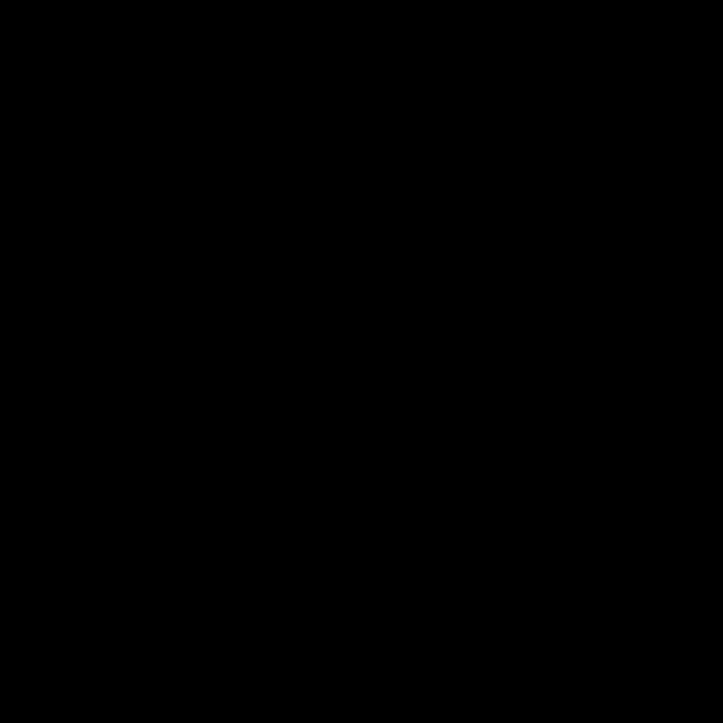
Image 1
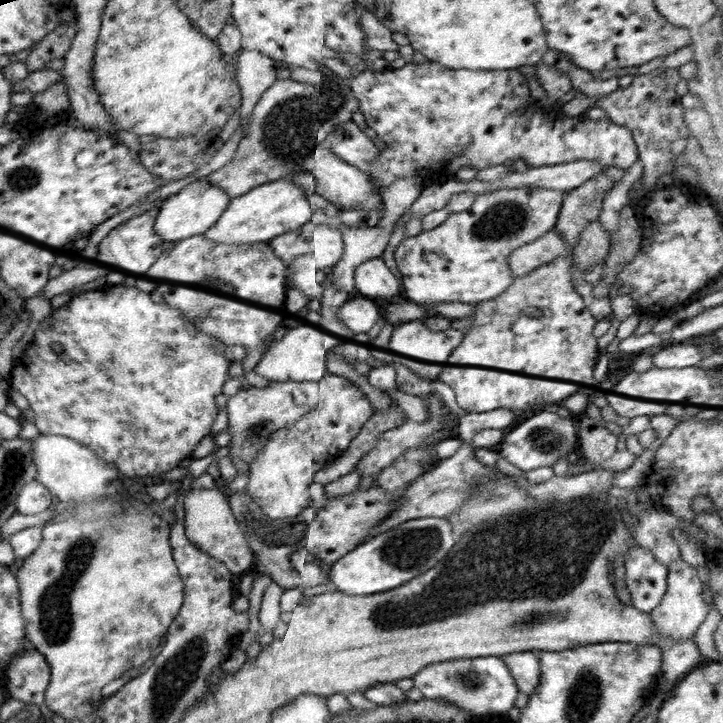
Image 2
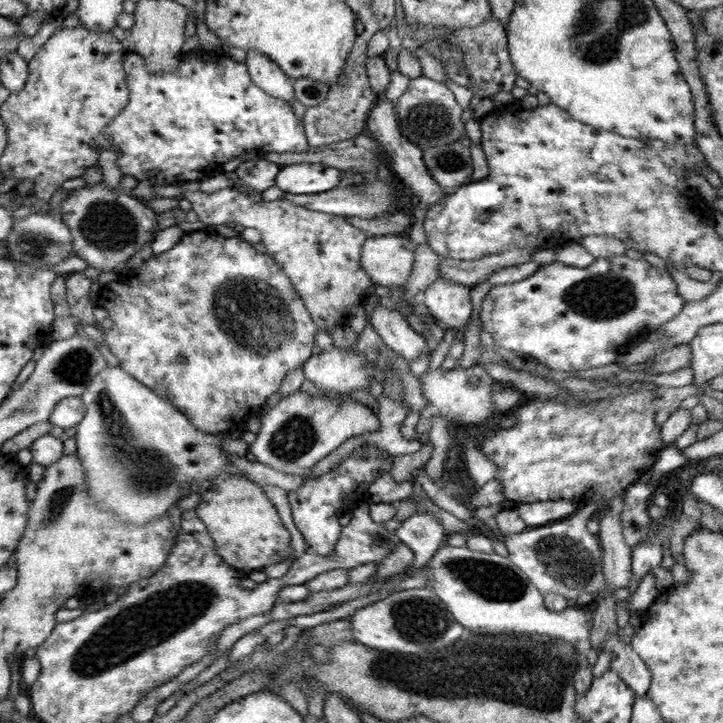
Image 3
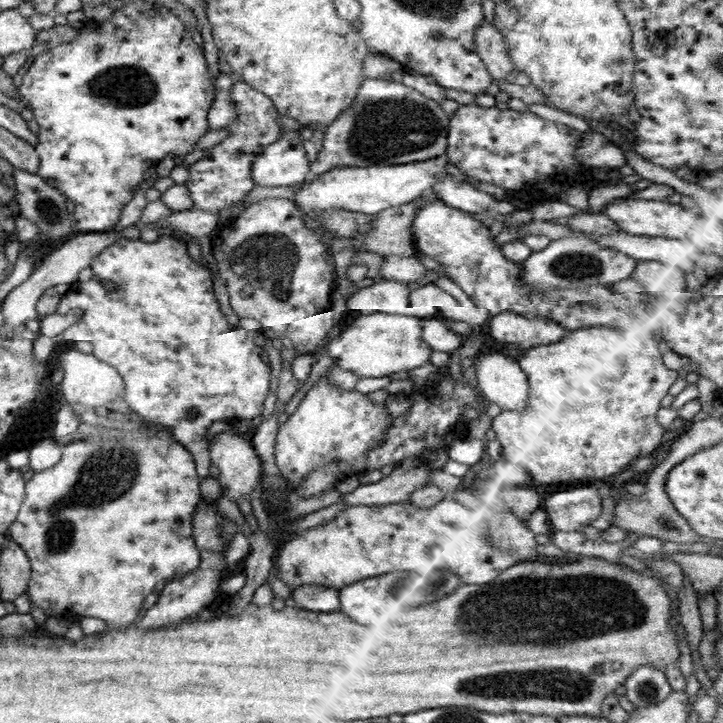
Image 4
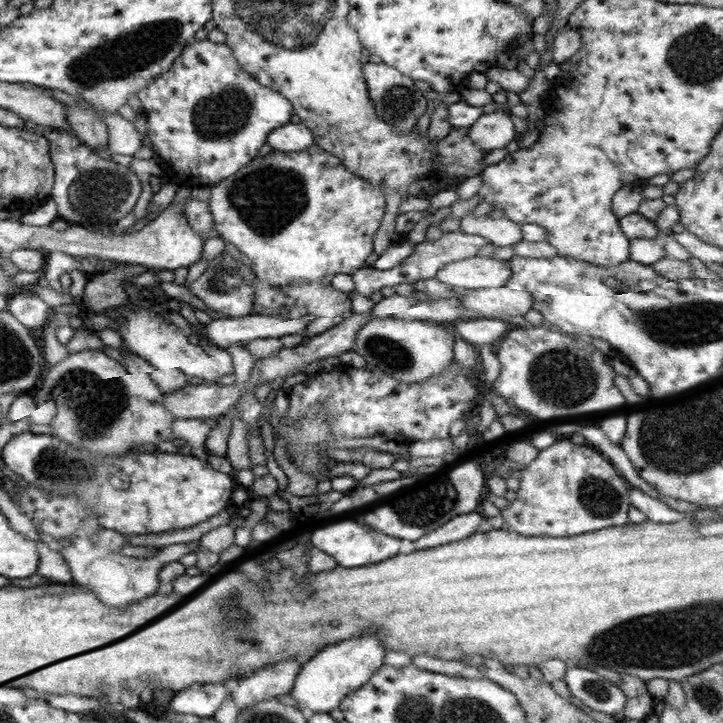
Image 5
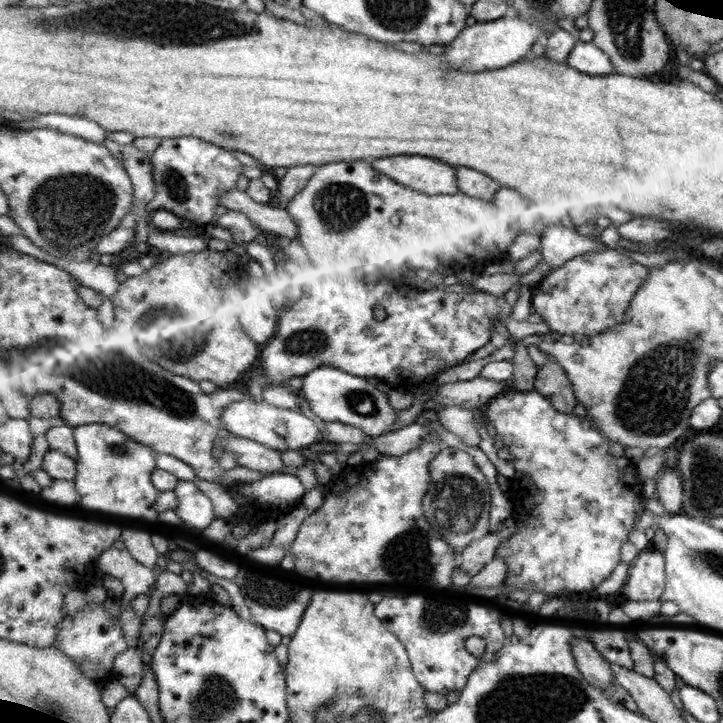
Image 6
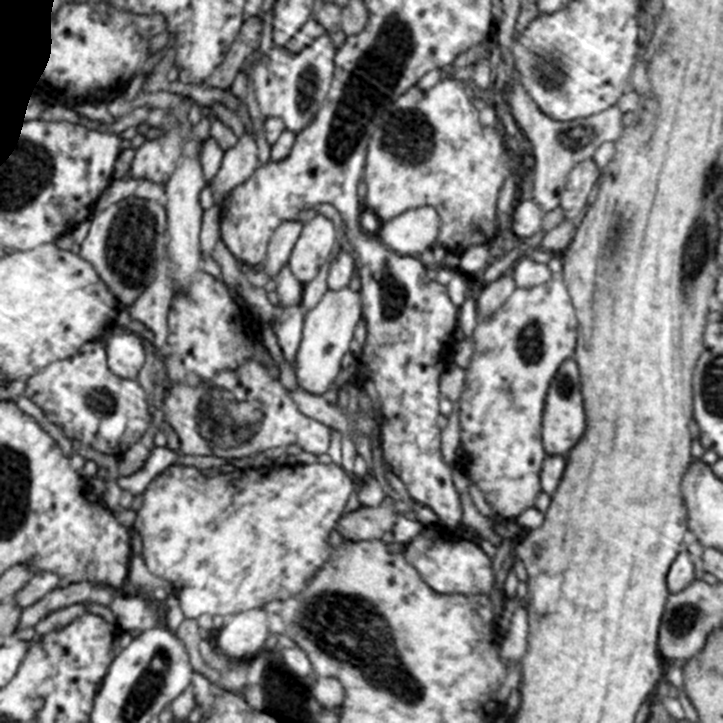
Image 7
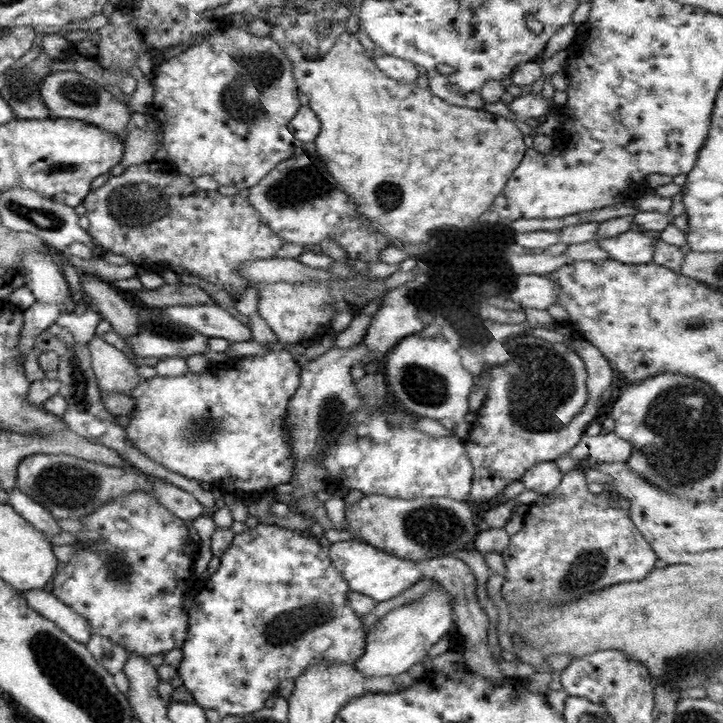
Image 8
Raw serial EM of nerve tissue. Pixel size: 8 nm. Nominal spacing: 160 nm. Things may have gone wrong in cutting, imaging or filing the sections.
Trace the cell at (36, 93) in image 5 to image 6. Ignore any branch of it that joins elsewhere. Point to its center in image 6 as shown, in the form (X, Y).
(654, 701)

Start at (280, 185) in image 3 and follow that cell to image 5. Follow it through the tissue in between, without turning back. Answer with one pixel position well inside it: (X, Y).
(292, 138)

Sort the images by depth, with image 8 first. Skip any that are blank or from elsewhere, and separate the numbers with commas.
8, 5, 6, 7, 4, 2, 3

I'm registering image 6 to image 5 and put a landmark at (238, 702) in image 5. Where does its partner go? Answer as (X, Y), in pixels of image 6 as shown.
(566, 55)

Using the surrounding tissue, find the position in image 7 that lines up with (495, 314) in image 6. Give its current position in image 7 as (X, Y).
(415, 472)

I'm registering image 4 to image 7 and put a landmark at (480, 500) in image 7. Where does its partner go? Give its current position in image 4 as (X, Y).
(284, 540)

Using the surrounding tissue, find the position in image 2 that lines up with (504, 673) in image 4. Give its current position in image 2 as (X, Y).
(509, 613)

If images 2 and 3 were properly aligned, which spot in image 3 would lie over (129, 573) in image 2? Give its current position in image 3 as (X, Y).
(132, 514)

